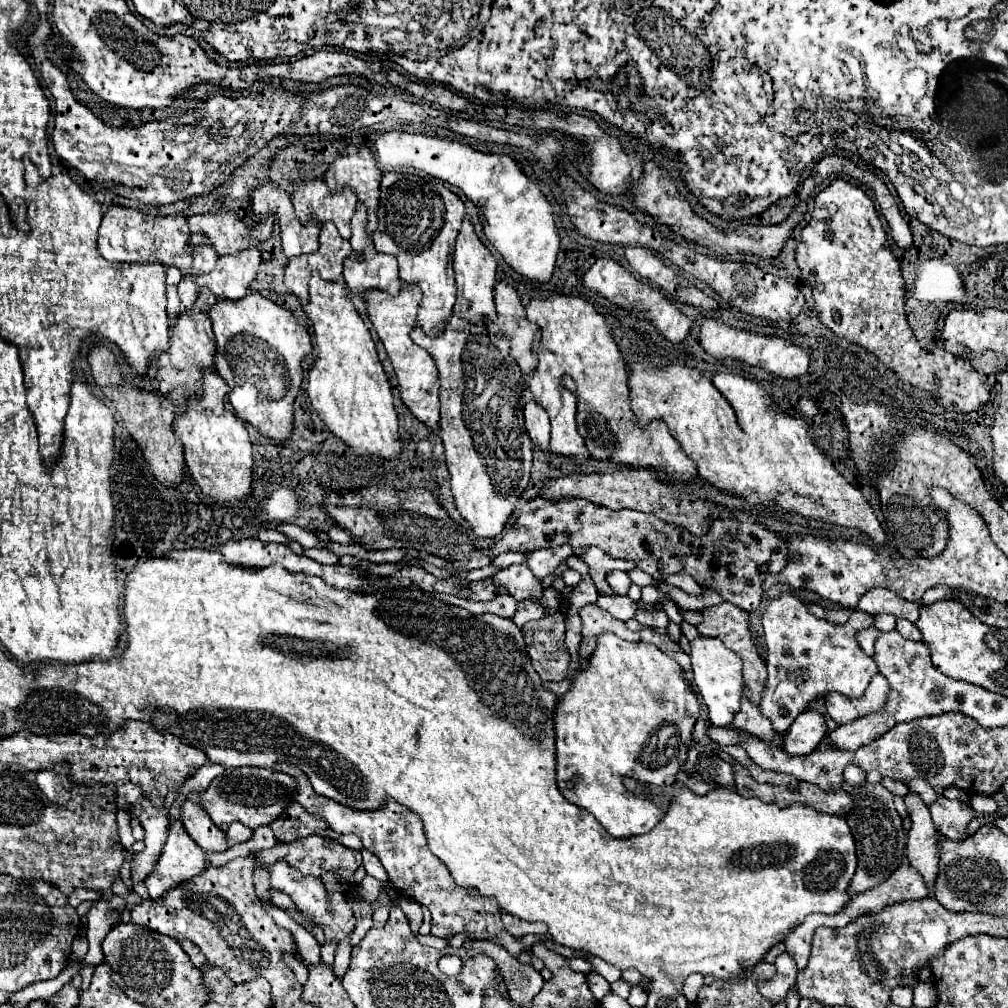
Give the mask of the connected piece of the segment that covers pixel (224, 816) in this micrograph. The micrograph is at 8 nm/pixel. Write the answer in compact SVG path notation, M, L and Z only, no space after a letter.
M238 767L226 771L226 775L222 777L216 777L200 795L200 799L202 807L208 811L216 825L230 825L238 821L250 829L256 829L262 825L270 825L284 813L290 803L294 803L296 787L296 779L282 771L272 771L268 767Z

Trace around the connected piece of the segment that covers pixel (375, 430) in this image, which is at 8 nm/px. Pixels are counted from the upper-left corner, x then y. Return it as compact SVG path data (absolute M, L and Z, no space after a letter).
M314 273L310 279L310 303L304 305L304 313L314 327L316 355L308 373L306 393L318 417L356 457L398 459L404 447L398 435L392 387L378 361L370 331L354 311L346 287L338 281L322 281L320 275Z

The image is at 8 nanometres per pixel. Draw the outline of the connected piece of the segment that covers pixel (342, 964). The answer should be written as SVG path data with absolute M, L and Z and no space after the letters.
M350 938L341 941L337 947L333 962L333 969L338 978L342 978L349 967L352 948L353 946L351 945Z

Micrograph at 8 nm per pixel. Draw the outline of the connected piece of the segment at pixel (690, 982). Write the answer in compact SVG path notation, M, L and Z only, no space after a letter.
M694 973L694 975L690 975L686 981L684 981L684 997L690 1001L690 1003L694 1003L696 1001L696 995L698 995L698 989L704 985L704 977L702 975L698 975L698 973Z

